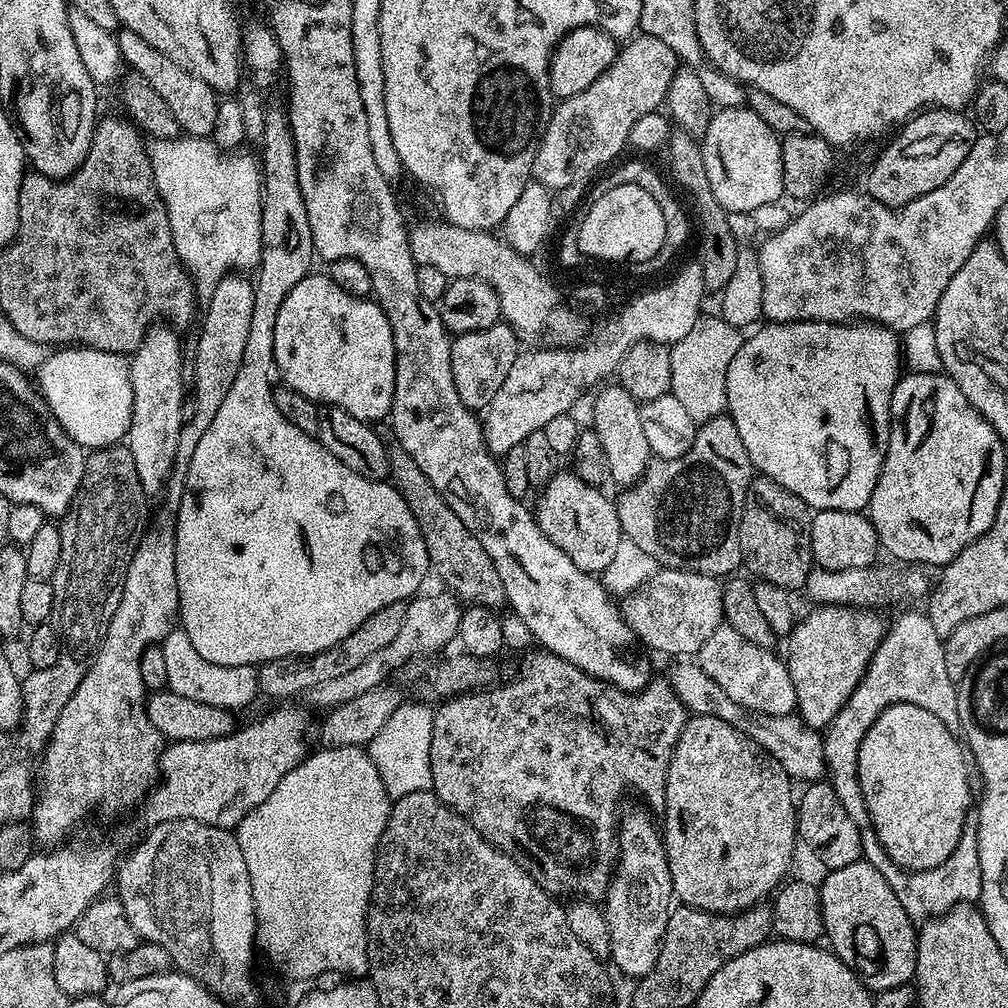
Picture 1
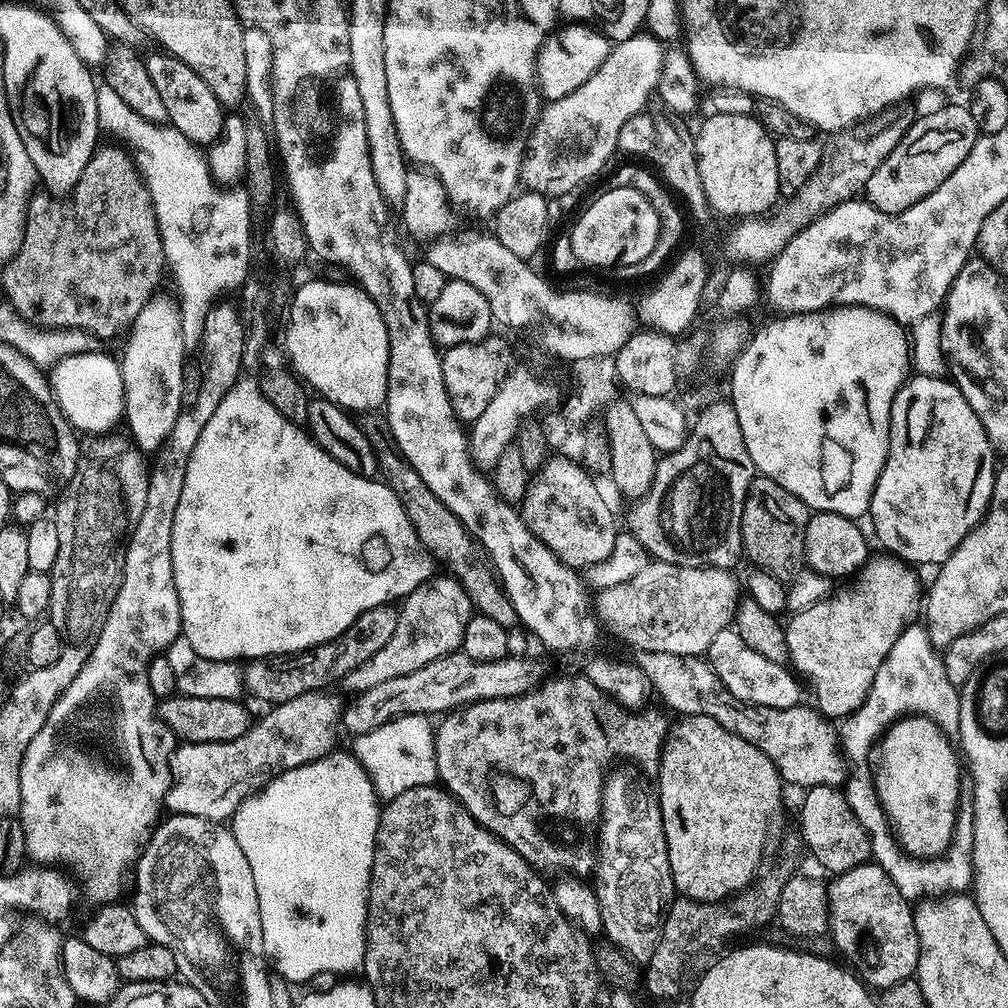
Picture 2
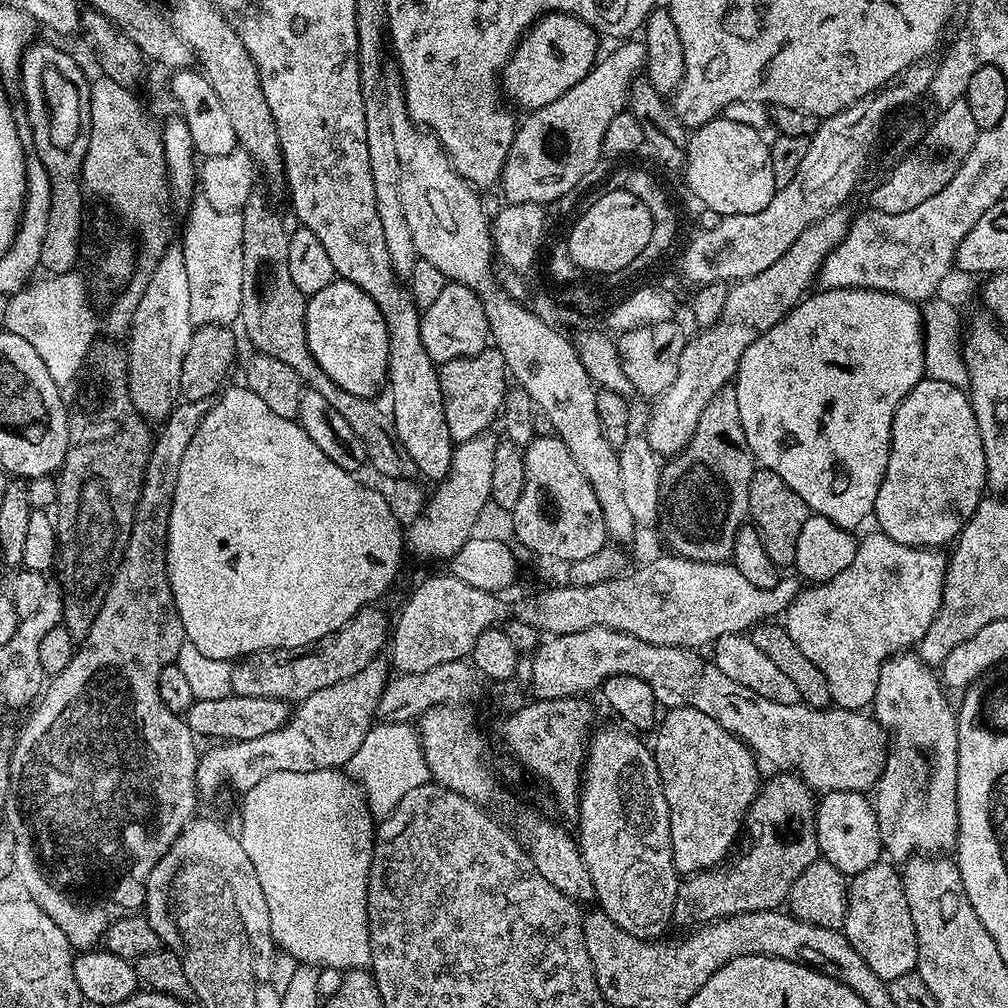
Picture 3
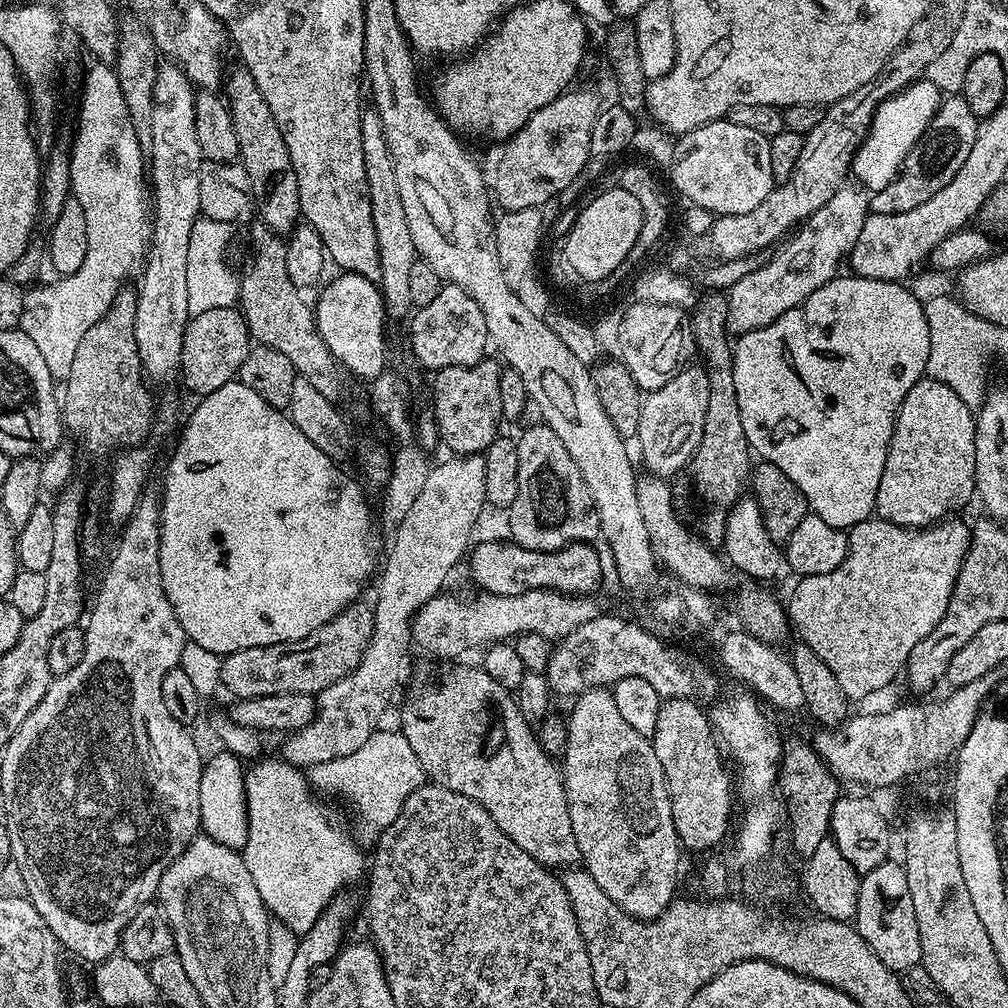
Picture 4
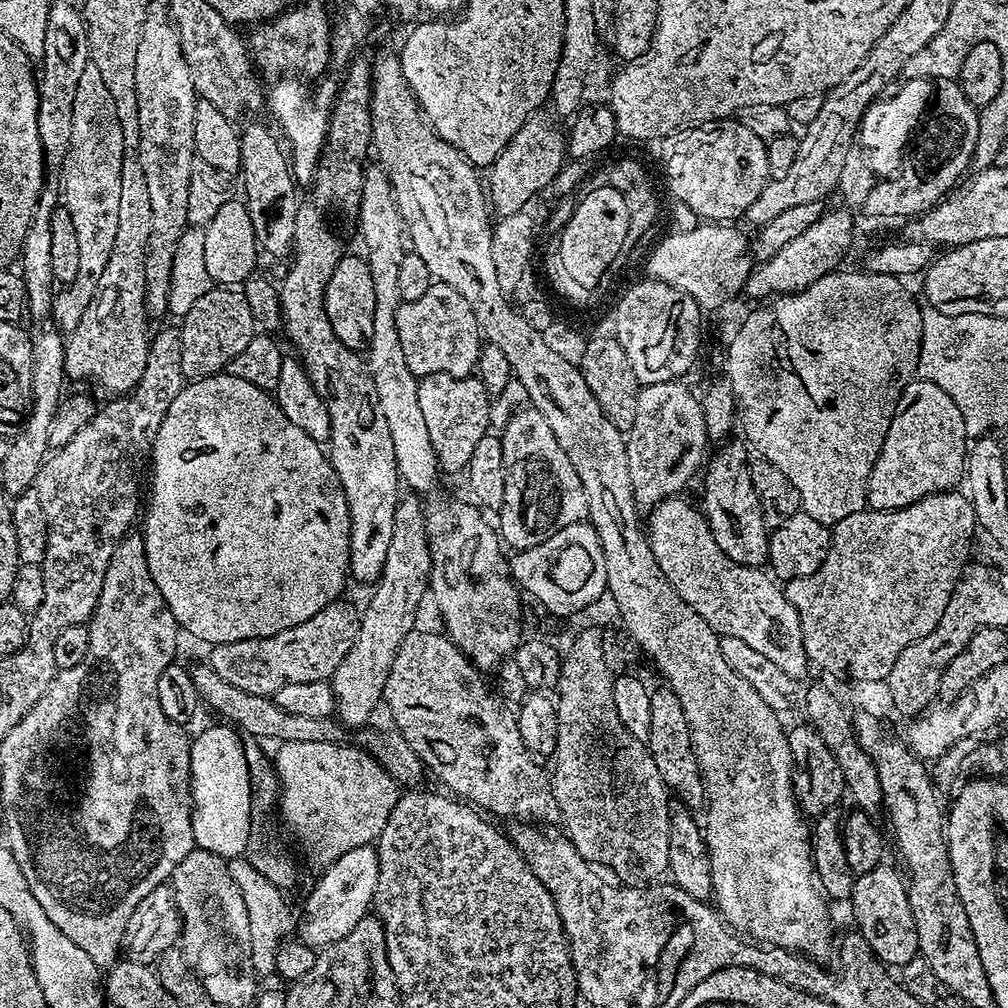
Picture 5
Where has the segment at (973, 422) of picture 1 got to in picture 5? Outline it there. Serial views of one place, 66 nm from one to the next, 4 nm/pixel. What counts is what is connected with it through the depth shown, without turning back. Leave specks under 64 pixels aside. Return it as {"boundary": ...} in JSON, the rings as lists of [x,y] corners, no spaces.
{"boundary":[[[914,378],[898,398],[890,430],[886,430],[876,465],[870,470],[867,507],[893,512],[933,492],[955,489],[965,475],[969,447],[966,422],[962,422],[962,410],[958,410],[954,398],[934,382]]]}

